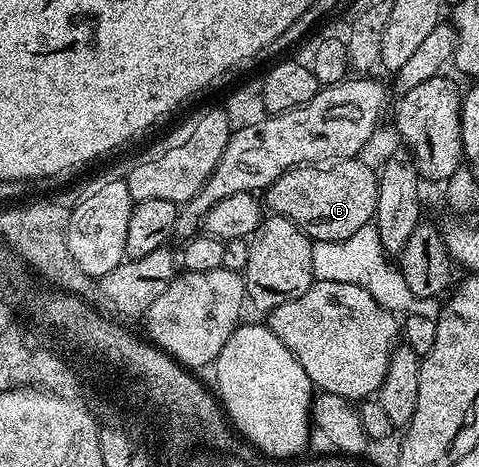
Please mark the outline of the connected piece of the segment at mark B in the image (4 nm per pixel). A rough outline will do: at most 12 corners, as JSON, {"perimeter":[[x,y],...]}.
{"perimeter":[[362,158],[289,169],[266,188],[271,215],[314,242],[372,222],[376,168]]}

